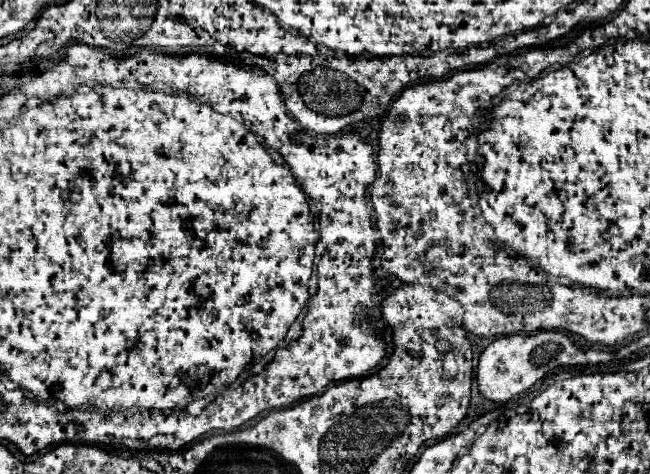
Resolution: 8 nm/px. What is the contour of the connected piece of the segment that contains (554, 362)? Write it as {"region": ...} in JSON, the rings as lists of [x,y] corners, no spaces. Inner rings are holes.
{"region":[[[550,330],[550,332],[536,332],[536,334],[510,334],[494,340],[486,350],[480,354],[478,362],[478,388],[484,398],[492,402],[508,402],[514,396],[532,388],[540,378],[560,366],[586,366],[586,364],[602,364],[616,358],[614,350],[594,350],[594,348],[580,348],[570,336]]]}

